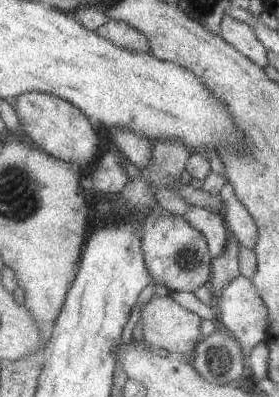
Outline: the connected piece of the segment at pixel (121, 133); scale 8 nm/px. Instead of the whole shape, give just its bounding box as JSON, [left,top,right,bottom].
[108,128,153,169]

